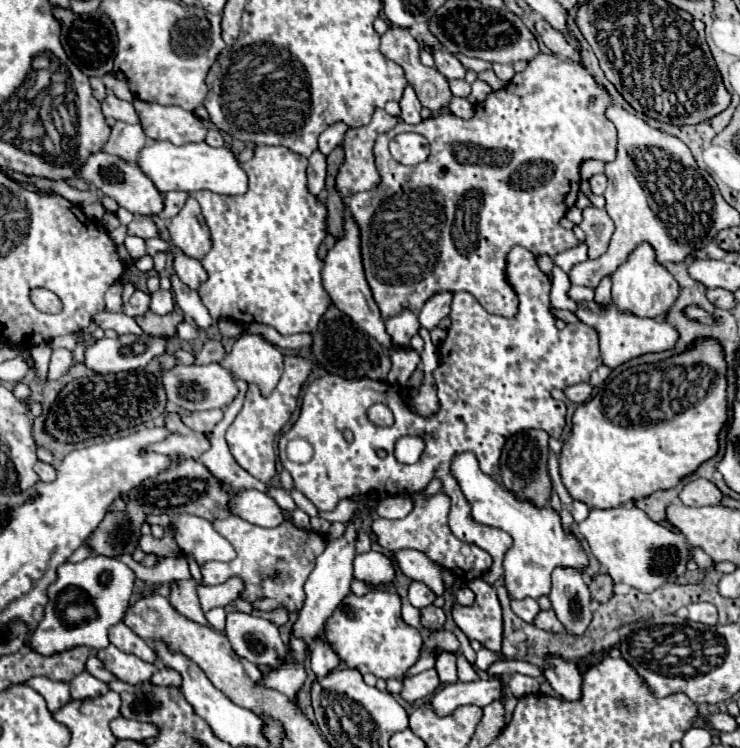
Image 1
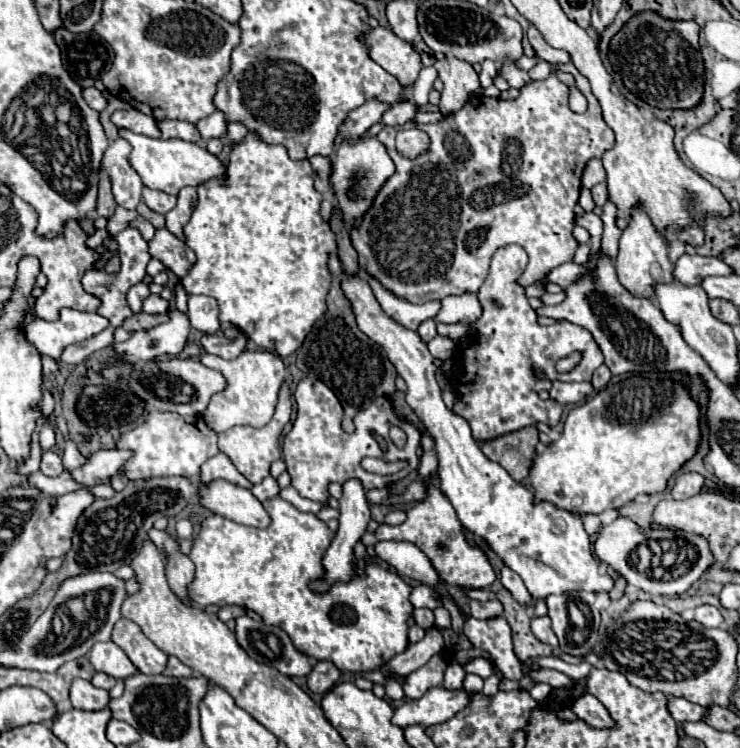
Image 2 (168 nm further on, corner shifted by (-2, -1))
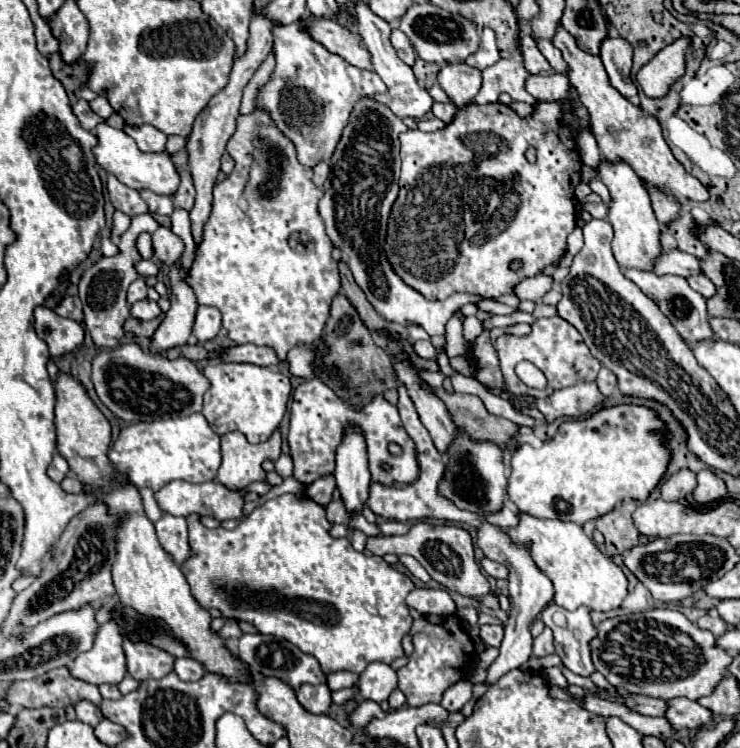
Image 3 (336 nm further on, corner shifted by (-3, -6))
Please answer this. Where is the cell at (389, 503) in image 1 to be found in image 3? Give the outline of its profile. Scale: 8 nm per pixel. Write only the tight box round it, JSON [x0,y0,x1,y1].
[379,520,409,536]

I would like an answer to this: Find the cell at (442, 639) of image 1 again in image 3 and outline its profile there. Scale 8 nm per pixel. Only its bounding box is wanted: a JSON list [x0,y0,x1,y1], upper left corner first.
[355,662,397,702]

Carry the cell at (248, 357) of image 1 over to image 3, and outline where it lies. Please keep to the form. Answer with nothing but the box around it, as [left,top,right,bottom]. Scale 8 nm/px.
[203,362,291,444]

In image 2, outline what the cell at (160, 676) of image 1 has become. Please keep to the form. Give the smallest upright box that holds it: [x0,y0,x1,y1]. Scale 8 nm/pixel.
[164,657,192,677]

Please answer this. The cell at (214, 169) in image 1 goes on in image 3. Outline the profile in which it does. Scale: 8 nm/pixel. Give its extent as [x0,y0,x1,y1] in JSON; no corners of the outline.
[93,122,181,196]

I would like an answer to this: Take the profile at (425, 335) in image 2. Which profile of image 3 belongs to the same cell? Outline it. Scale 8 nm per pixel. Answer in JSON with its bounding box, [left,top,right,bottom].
[413,340,435,358]

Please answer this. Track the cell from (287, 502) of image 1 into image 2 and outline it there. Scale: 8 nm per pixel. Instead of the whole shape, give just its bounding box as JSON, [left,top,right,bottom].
[252,477,280,501]

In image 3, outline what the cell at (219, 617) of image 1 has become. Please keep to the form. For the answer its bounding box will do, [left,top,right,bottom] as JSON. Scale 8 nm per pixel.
[218,620,243,640]

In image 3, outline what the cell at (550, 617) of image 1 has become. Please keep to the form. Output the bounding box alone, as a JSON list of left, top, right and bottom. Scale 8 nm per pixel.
[533,628,553,656]

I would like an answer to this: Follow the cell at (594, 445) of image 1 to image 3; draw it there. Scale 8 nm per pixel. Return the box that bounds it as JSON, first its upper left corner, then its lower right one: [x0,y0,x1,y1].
[507,404,671,524]

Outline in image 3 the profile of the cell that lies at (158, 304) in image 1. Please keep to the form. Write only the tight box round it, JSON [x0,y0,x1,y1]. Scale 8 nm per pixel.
[131,300,163,320]

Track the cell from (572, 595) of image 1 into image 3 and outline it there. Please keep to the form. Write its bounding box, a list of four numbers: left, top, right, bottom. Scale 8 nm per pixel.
[541,602,597,676]

